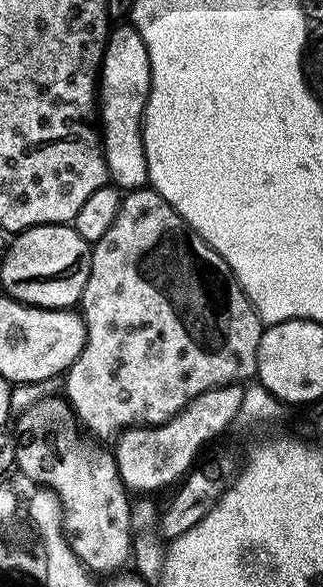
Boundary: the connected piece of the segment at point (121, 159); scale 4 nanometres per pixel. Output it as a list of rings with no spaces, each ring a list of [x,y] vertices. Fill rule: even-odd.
[[[123,23],[112,28],[107,38],[107,50],[103,56],[103,67],[99,74],[99,115],[103,135],[103,154],[107,160],[107,171],[112,169],[146,169],[149,163],[145,155],[143,120],[147,118],[147,104],[151,98],[153,67],[149,59],[149,47],[141,39],[134,24]]]

